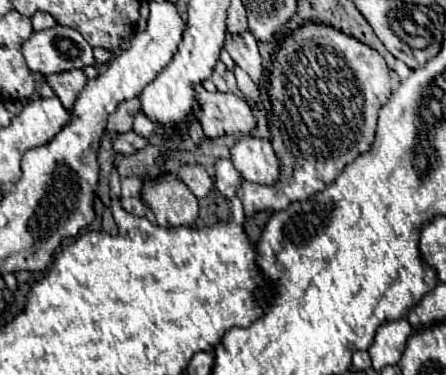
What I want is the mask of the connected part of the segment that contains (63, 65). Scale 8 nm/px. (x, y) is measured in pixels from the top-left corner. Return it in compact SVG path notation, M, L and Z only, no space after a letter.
M60 25L32 33L32 37L22 45L22 55L28 69L32 73L42 73L42 75L54 75L54 73L64 73L70 69L82 69L86 65L94 65L92 47L84 41L84 37L78 31Z

